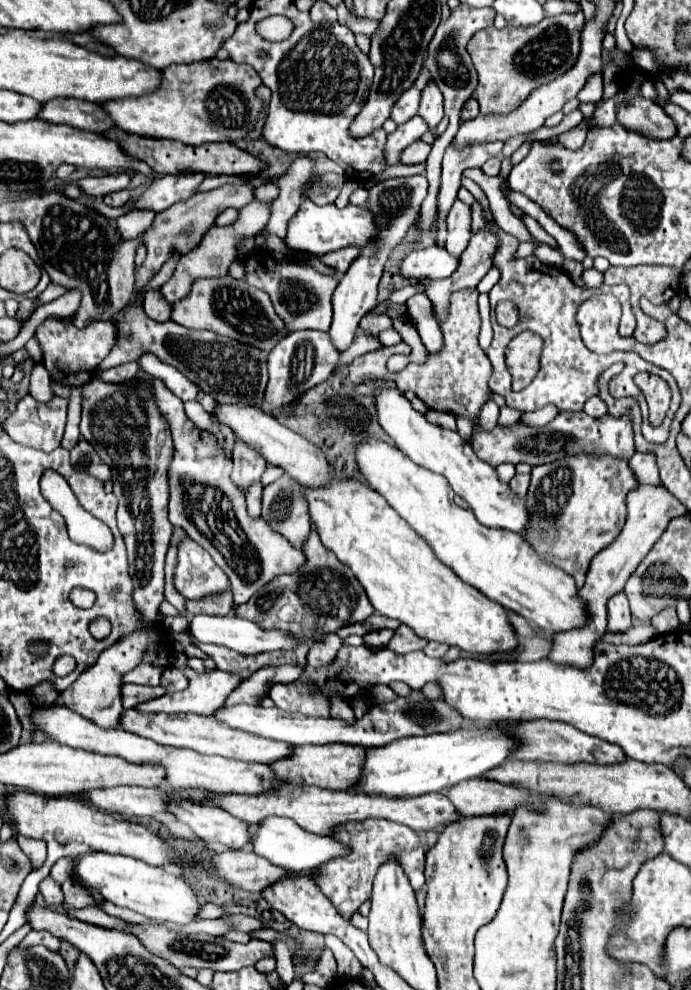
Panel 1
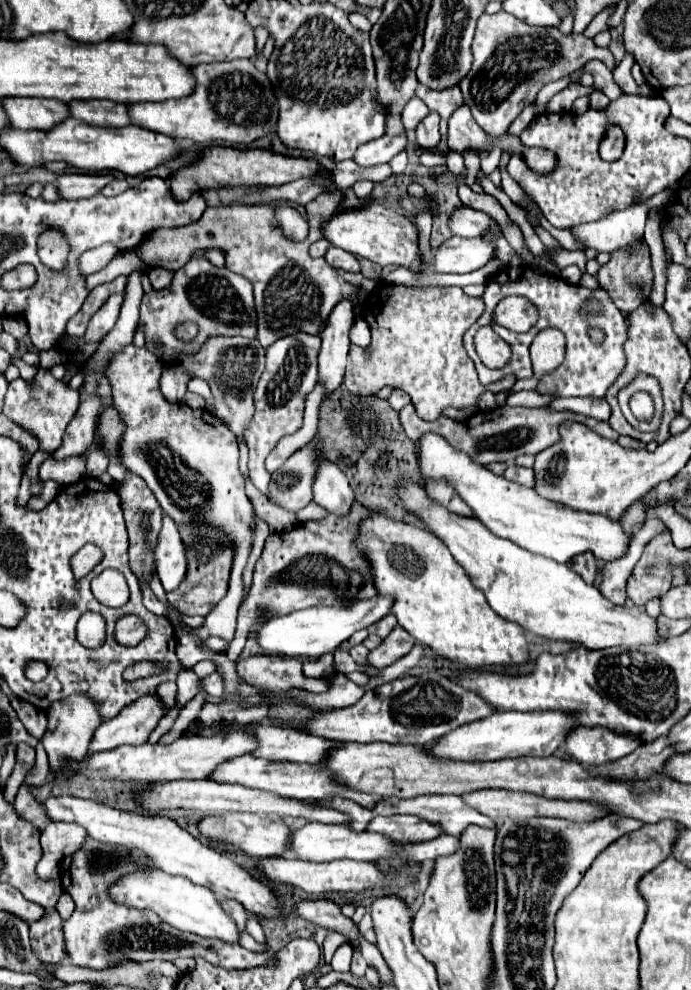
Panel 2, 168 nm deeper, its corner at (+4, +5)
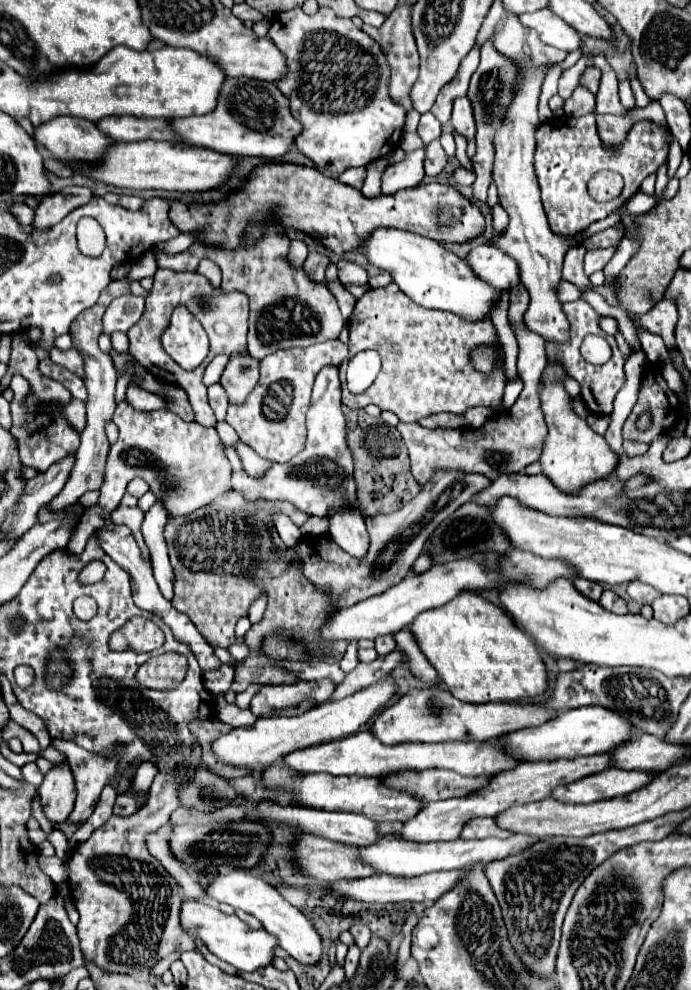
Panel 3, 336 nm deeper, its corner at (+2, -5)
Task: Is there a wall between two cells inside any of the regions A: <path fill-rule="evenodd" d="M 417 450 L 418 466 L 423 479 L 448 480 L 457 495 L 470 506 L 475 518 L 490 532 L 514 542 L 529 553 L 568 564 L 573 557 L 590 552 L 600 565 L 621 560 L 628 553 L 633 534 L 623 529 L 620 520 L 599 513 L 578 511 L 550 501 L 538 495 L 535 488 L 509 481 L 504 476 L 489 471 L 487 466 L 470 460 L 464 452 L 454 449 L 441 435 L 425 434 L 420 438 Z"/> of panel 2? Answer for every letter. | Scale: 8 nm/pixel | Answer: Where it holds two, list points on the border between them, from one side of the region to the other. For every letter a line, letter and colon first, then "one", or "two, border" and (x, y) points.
A: one

